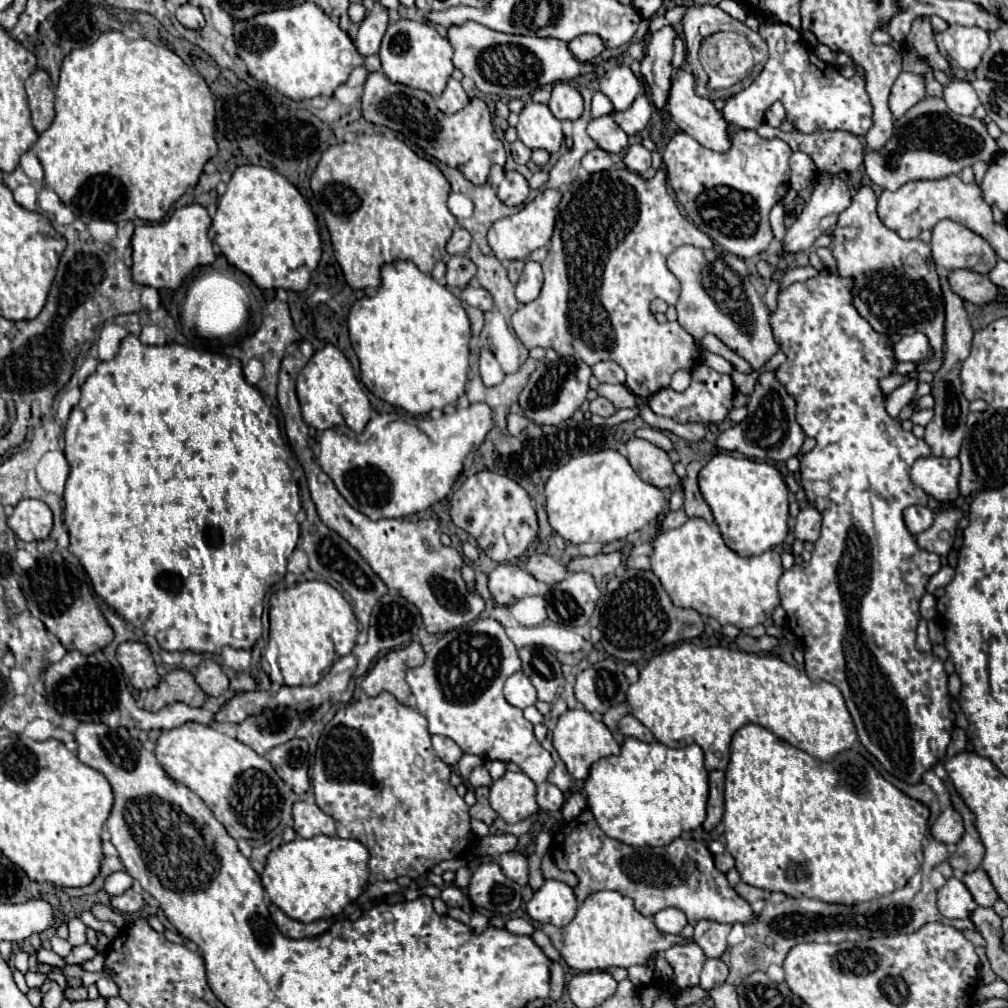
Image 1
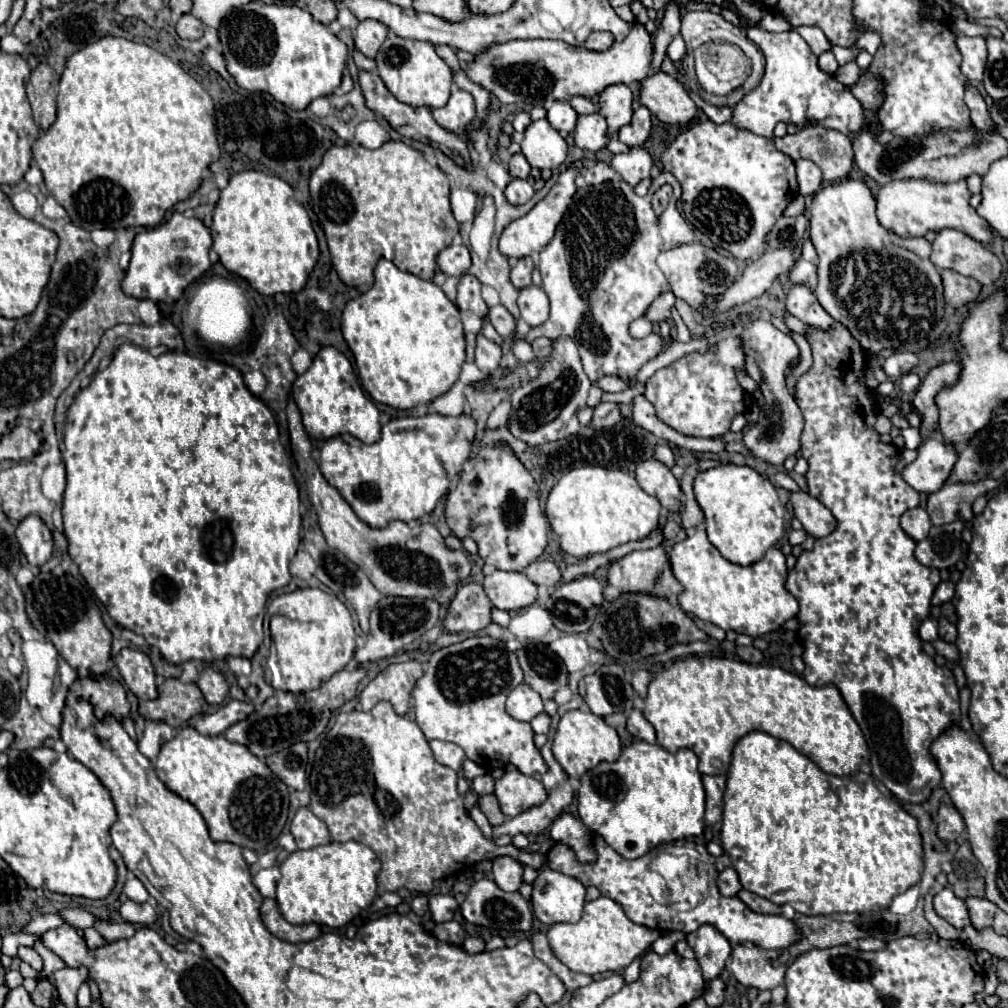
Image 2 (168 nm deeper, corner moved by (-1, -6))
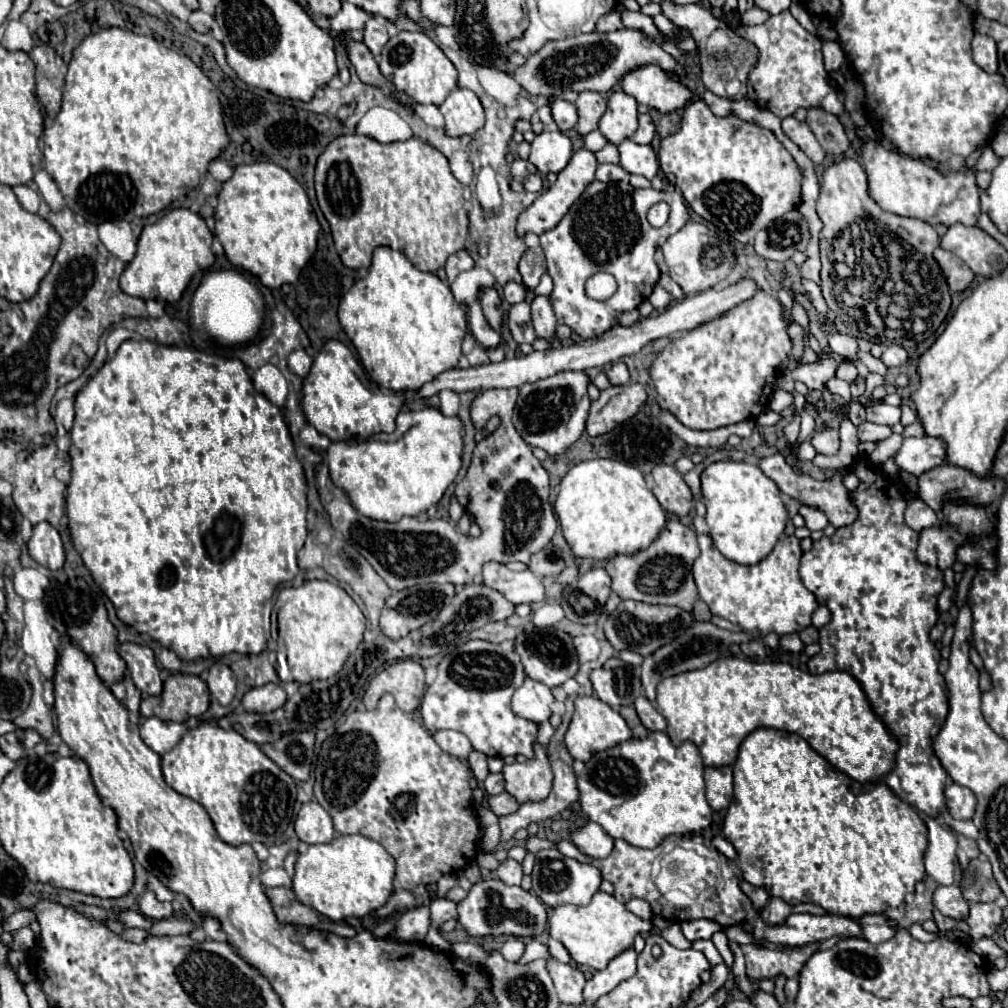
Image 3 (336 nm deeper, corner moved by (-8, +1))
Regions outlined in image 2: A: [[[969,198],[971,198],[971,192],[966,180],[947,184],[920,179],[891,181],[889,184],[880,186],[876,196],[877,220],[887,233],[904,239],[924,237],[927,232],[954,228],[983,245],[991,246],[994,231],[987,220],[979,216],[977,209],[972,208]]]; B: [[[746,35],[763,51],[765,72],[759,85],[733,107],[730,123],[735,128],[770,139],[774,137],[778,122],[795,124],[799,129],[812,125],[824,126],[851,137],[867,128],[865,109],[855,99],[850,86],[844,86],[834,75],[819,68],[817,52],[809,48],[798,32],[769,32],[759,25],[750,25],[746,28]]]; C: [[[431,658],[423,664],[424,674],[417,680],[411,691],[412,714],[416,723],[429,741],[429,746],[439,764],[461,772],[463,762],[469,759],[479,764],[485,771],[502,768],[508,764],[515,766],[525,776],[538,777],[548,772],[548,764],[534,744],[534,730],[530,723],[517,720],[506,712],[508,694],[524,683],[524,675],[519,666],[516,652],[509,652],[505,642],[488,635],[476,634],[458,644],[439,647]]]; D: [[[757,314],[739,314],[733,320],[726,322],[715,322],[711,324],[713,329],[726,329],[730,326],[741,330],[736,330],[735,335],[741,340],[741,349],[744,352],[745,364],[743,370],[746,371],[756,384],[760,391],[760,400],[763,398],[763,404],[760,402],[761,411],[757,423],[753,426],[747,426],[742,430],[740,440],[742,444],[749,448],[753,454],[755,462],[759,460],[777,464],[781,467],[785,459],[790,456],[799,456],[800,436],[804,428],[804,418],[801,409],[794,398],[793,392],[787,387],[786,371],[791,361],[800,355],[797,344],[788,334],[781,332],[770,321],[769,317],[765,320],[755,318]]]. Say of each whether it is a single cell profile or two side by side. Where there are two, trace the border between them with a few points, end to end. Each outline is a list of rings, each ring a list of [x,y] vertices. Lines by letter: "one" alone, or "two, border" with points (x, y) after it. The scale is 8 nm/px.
A: one
B: one
C: two, border (429, 741), (434, 738), (452, 741), (463, 750), (466, 758)
D: one

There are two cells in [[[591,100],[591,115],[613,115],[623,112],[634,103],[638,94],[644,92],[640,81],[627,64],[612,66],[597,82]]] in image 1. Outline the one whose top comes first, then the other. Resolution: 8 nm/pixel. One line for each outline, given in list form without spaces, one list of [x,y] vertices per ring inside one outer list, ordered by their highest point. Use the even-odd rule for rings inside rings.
[[[627,64],[612,66],[597,82],[597,89],[603,92],[614,106],[615,113],[623,112],[634,103],[638,94],[644,92],[640,81]]]
[[[596,89],[594,97],[591,100],[591,115],[594,118],[599,118],[599,115],[615,114],[614,106],[611,105],[608,97],[603,92]]]

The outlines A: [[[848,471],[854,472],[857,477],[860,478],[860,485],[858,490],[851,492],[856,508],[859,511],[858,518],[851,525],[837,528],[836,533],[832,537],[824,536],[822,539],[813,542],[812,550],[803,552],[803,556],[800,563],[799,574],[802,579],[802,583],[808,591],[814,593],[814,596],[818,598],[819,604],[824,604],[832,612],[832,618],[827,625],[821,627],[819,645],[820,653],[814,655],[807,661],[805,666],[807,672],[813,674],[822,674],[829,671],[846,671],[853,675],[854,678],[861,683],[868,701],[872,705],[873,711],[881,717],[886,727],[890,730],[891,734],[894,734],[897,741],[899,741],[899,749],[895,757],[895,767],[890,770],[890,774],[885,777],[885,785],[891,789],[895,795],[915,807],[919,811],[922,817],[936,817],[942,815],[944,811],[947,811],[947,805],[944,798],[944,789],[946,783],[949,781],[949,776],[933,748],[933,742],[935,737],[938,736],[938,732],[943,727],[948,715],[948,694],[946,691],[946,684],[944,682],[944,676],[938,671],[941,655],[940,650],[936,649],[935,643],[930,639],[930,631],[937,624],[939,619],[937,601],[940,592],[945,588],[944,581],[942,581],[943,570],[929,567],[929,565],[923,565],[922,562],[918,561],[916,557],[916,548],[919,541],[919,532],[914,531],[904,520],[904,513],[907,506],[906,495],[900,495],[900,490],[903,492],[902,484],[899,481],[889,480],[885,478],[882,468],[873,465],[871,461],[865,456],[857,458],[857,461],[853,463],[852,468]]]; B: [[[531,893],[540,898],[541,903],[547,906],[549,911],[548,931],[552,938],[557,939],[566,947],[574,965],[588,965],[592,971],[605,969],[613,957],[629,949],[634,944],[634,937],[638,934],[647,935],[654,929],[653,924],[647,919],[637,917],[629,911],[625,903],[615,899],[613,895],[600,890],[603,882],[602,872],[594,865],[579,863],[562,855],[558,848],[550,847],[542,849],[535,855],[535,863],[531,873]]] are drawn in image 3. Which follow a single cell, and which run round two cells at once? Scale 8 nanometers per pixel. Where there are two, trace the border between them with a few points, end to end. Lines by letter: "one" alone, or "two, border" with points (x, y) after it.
A: one
B: two, border (599, 890), (585, 905), (564, 903), (549, 909)

